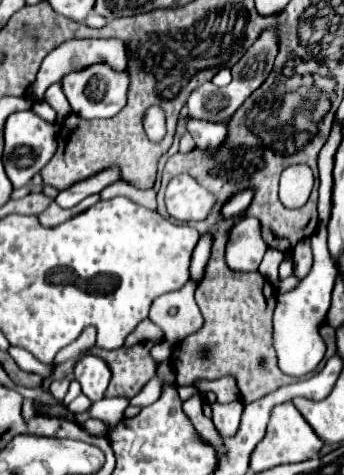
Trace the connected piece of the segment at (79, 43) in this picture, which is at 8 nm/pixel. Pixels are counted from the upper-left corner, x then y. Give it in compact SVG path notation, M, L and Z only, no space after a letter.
M70 39L66 43L62 43L60 47L56 47L42 63L40 71L38 71L38 77L36 81L32 83L32 89L30 89L30 99L34 101L42 101L42 95L44 91L52 85L52 83L58 83L62 81L62 77L66 73L74 73L74 71L82 71L90 65L96 65L96 63L108 63L114 71L122 71L126 69L126 47L120 39Z

